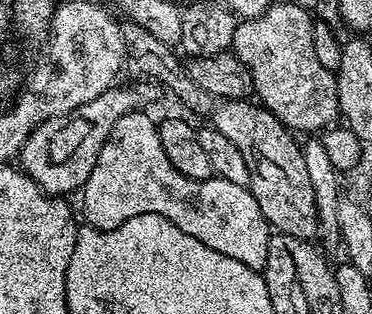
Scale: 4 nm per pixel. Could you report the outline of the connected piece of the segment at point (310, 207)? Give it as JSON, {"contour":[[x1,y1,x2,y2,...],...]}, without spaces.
{"contour":[[150,38,149,46,151,76,157,83,164,84,189,111,196,112,199,116,205,115,211,104,215,104,211,108,210,127,225,134,225,138,229,138,229,142,233,142,233,146,241,150,245,162,251,167,251,193,253,198,257,198,257,206,261,214,265,214,272,229,285,236,314,241,319,235,315,187,309,178,309,169,305,167,300,141,295,141,298,139,291,129,286,128,268,108,250,99,219,100,213,103,213,97,201,90,197,82,193,82,184,61,179,61,180,53,172,45,161,42,158,38]]}

